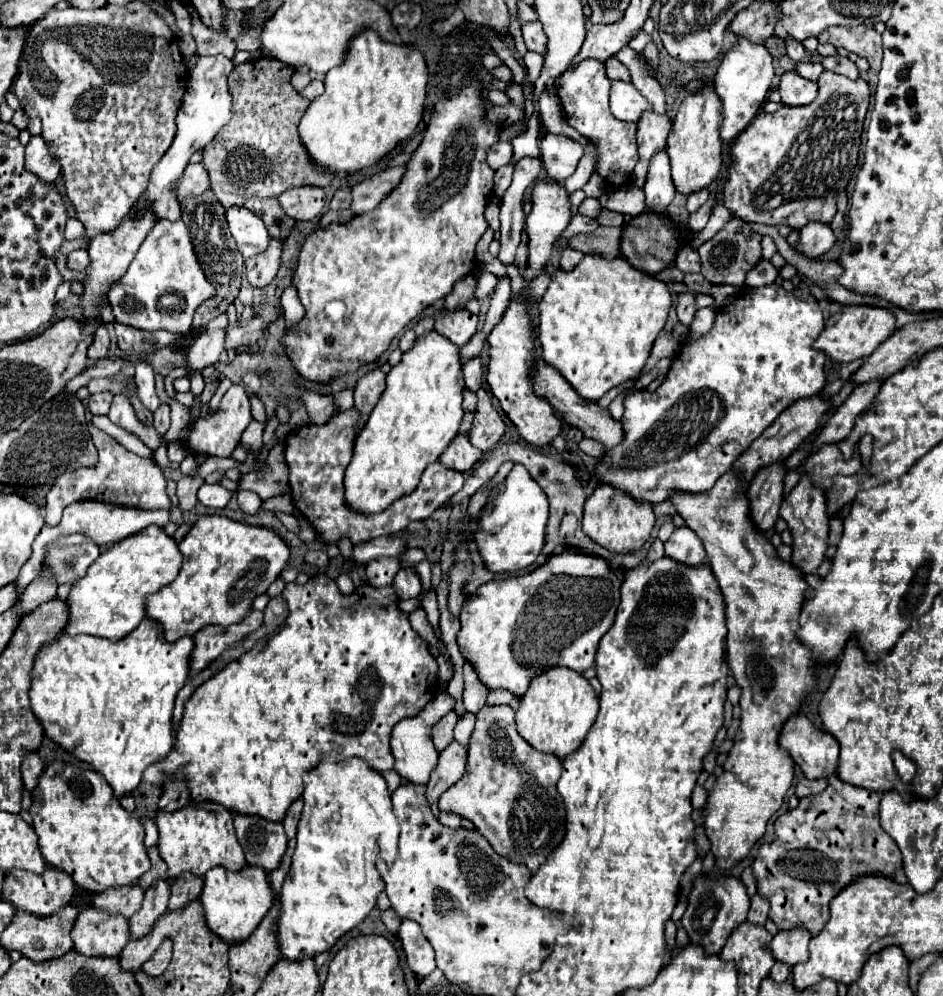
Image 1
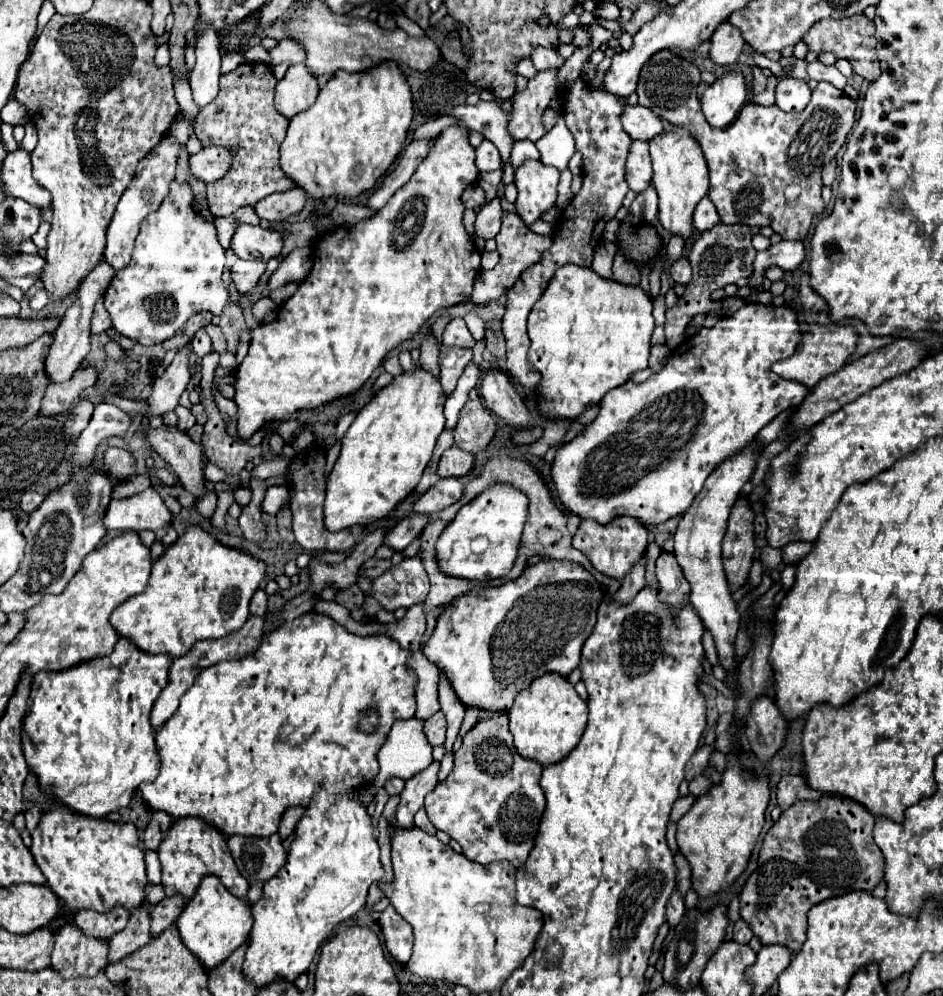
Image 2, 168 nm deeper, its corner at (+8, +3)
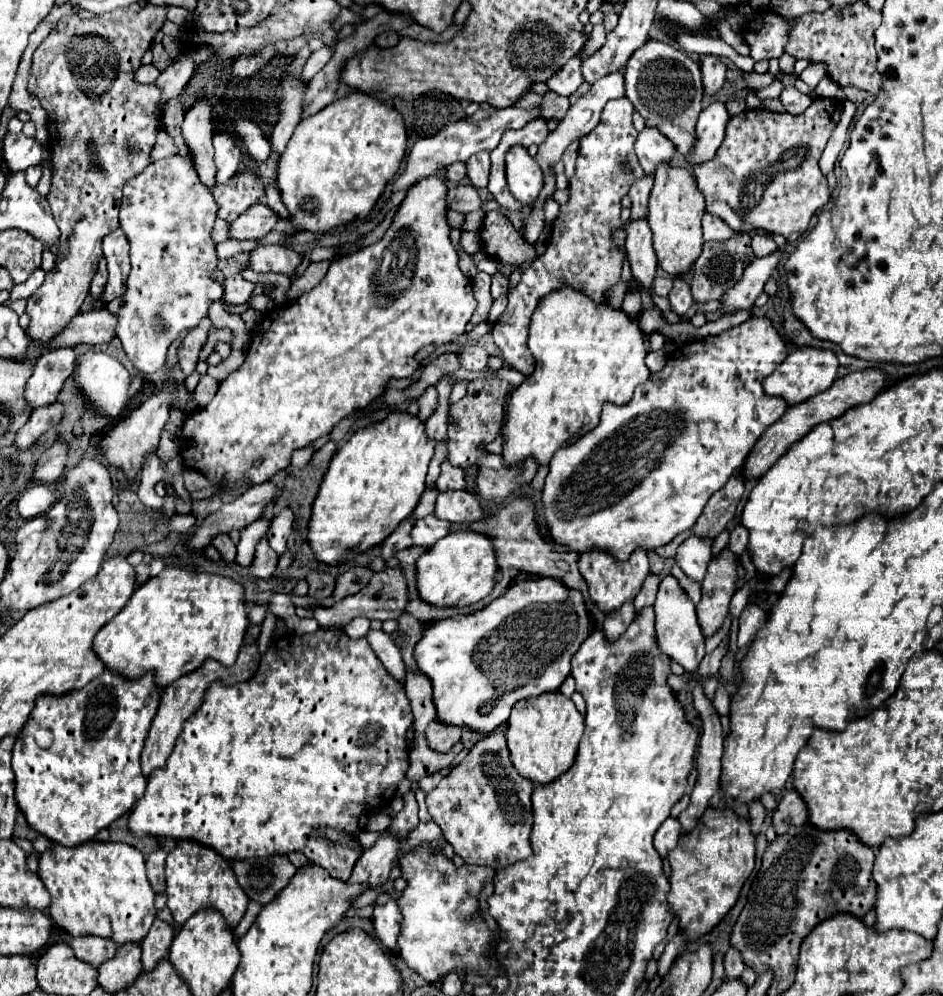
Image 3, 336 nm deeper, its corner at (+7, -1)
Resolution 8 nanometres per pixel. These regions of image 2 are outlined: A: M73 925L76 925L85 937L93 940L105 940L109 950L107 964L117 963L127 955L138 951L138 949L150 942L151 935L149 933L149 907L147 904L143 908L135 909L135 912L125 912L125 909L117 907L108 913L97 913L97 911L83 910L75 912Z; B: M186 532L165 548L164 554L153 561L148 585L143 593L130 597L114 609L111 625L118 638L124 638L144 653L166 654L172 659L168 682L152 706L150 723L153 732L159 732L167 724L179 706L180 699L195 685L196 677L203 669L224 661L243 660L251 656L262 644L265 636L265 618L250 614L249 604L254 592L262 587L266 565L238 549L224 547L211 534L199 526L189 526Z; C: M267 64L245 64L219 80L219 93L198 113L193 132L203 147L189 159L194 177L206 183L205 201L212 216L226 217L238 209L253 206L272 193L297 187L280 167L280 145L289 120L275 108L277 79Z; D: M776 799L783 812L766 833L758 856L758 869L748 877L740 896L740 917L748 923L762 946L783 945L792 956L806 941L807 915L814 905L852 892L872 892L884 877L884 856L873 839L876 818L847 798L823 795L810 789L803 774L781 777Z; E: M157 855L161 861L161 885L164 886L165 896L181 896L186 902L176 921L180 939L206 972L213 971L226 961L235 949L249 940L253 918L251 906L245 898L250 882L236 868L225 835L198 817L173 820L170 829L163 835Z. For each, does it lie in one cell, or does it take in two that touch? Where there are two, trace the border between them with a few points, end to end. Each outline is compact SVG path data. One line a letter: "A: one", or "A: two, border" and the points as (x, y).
A: two, border (131, 912), (123, 929), (106, 941)
B: two, border (251, 614), (239, 629), (220, 638), (208, 638), (197, 641), (189, 651), (172, 660)
C: two, border (203, 146), (222, 145), (231, 154), (228, 171), (217, 180), (206, 183)
D: two, border (823, 795), (813, 801), (797, 800), (783, 812)
E: two, border (244, 899), (234, 896), (213, 875), (208, 875), (199, 883), (194, 895), (186, 903)

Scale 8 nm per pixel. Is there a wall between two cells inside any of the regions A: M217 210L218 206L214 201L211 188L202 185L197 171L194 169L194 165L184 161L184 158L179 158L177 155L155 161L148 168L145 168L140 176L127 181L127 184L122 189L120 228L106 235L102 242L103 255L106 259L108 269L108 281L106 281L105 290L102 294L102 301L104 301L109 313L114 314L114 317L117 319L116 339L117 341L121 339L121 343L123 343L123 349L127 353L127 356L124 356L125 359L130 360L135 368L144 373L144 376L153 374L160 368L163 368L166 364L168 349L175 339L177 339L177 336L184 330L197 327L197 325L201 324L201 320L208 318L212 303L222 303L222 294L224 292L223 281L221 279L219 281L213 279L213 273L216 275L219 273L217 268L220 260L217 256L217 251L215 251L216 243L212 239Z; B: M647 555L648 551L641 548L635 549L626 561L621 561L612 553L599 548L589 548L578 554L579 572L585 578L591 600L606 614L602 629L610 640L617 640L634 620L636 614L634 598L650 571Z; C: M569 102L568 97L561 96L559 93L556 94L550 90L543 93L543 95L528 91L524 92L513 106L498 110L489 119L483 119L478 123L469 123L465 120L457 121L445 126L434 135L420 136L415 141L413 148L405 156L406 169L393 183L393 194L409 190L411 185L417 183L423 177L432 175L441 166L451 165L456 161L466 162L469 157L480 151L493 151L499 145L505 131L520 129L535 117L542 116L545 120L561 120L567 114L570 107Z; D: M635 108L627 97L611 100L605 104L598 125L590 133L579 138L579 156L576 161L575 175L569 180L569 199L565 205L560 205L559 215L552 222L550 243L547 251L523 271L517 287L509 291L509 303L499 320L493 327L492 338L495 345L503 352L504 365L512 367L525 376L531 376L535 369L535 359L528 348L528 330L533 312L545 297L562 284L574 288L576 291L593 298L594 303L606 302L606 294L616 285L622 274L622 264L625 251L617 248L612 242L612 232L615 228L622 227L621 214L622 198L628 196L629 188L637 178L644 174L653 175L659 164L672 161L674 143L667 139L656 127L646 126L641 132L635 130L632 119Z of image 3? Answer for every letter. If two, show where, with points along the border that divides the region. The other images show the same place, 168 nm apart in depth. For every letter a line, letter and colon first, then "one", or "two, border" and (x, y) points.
A: two, border (120, 227), (128, 240), (131, 268), (125, 281), (124, 291), (105, 305)
B: two, border (633, 600), (629, 599), (617, 608), (605, 613)
C: two, border (513, 106), (536, 109), (540, 115)
D: two, border (638, 132), (633, 143), (633, 150), (644, 173)

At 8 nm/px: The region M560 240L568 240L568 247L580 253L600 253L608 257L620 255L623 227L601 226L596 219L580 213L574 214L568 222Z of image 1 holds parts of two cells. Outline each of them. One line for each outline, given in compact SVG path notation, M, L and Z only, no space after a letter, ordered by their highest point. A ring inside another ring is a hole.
M577 213L576 215L574 214L568 223L566 230L564 230L564 232L560 235L559 241L569 240L581 233L591 234L594 230L596 230L596 228L598 228L598 226L600 226L596 219L587 217L580 213Z
M598 226L591 234L577 234L568 240L568 247L580 253L600 253L608 257L620 255L621 235L623 227Z

